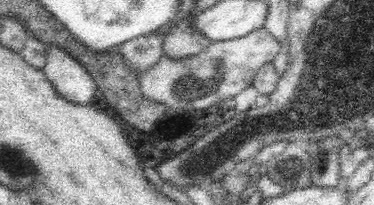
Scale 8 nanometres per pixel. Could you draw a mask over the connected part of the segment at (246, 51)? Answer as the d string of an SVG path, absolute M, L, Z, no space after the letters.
M262 26L242 38L213 42L204 48L200 54L186 56L186 58L168 58L163 54L159 62L148 71L140 73L137 79L141 86L141 93L151 101L164 104L169 112L182 110L206 109L217 101L232 99L245 88L253 86L257 71L267 63L273 62L280 52L281 45Z

